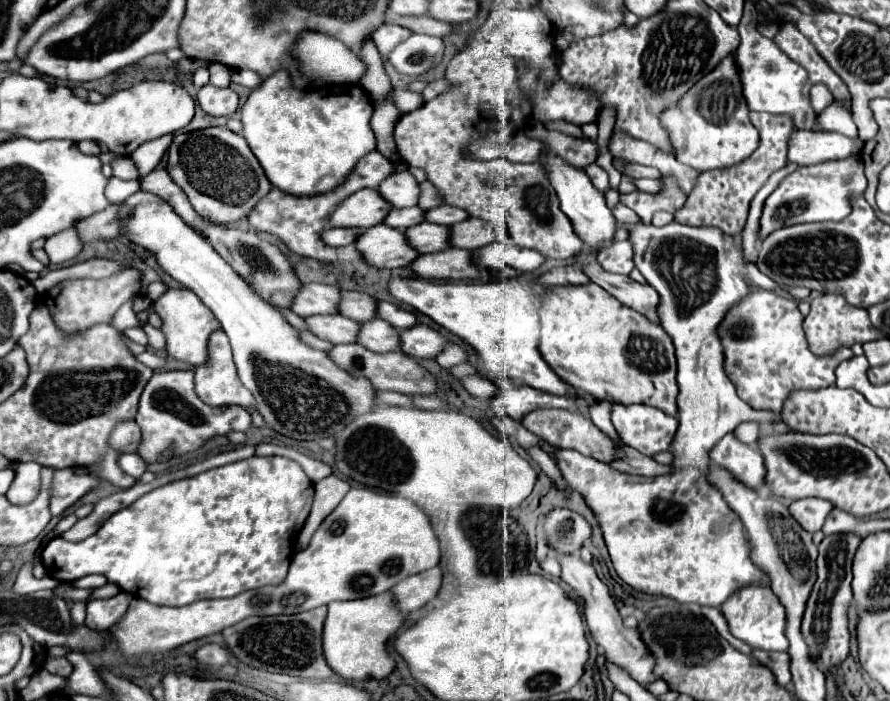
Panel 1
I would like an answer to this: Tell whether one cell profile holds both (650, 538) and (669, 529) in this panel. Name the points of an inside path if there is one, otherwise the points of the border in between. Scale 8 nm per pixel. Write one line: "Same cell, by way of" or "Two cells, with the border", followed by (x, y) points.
Same cell, by way of (659, 536)

